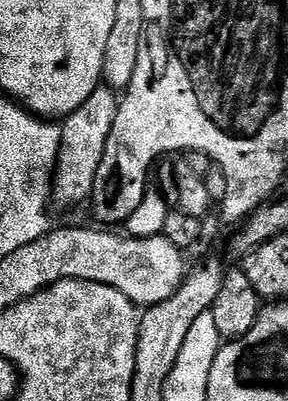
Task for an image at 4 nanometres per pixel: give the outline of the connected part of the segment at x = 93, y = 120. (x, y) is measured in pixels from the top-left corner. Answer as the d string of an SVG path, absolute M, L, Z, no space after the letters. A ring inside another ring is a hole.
M101 87L78 107L69 117L63 118L60 125L60 150L56 160L56 175L52 179L51 204L80 205L92 196L94 179L98 175L98 167L102 164L102 155L106 155L106 139L110 139L116 107L117 90Z

